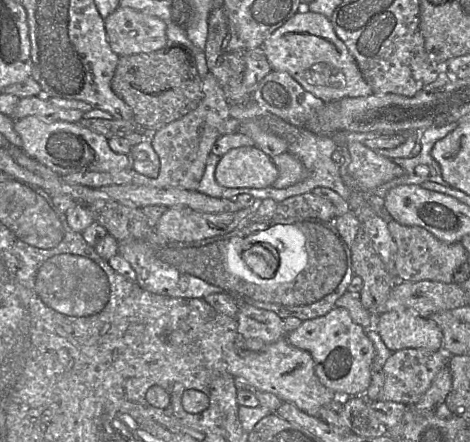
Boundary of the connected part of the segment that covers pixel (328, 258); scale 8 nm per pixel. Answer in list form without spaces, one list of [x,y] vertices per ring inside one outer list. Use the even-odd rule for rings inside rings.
[[[303,219],[303,221],[297,221],[291,225],[279,225],[279,223],[272,223],[271,220],[264,222],[254,222],[254,221],[242,221],[242,223],[229,234],[225,234],[222,236],[205,239],[201,241],[184,243],[171,241],[169,239],[163,239],[160,236],[157,236],[154,231],[151,237],[147,237],[143,240],[136,240],[131,242],[118,243],[118,253],[131,265],[136,275],[136,282],[138,285],[151,293],[168,296],[172,298],[204,298],[212,293],[222,293],[232,297],[236,303],[239,304],[250,304],[257,308],[261,308],[264,310],[273,311],[280,318],[285,319],[288,317],[296,317],[301,321],[317,318],[327,314],[334,307],[342,307],[348,310],[352,320],[362,326],[365,330],[371,330],[372,328],[376,328],[374,326],[374,317],[365,309],[362,305],[361,300],[359,298],[359,294],[353,294],[347,291],[347,288],[352,280],[354,275],[353,265],[352,265],[352,256],[350,247],[345,243],[338,230],[336,229],[334,220],[320,220],[320,219]],[[256,245],[263,246],[263,249],[270,250],[273,256],[277,259],[277,268],[274,271],[273,275],[269,278],[261,278],[254,274],[246,265],[244,257],[245,252],[249,249],[255,247]]]

